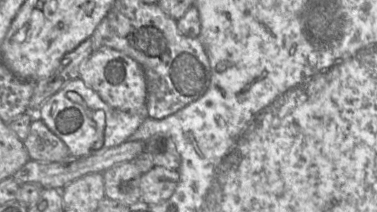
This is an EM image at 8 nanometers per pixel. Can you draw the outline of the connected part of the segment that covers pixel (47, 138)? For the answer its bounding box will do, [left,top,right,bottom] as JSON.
[24,116,70,162]

